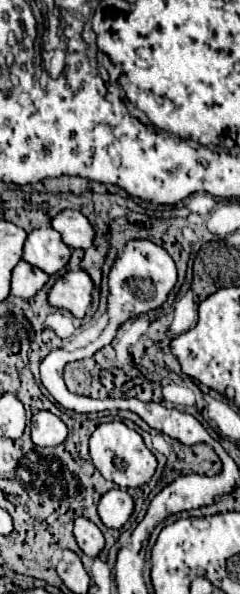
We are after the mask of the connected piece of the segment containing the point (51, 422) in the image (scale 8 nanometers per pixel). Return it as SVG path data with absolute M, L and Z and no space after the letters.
M39 411L31 419L31 439L35 445L53 447L61 445L67 437L67 425L51 411Z

